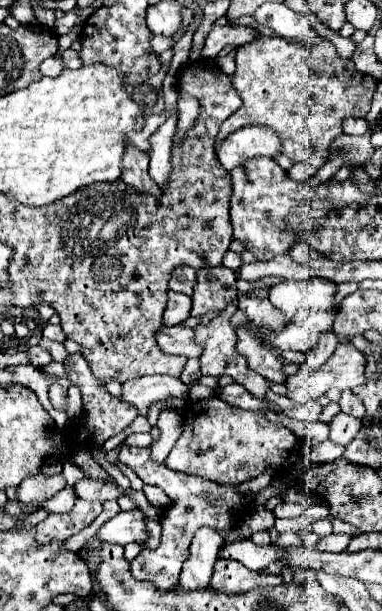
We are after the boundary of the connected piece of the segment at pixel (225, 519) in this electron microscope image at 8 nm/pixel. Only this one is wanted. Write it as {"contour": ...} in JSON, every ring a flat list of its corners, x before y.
{"contour":[[121,446,119,450,119,460,133,468,133,472,151,486,161,488,173,504,163,510,163,518,159,520,161,524,161,542,155,550,141,550,141,554,131,562,131,572,137,580,147,580,155,588,161,590,173,590,177,586,177,578,181,572,181,566,185,558,189,556,189,546,195,536,195,532,203,526,209,526,225,536,225,544,241,542,245,536,237,534,235,530,243,524,243,516,249,516,251,504,245,502,243,494,237,492,235,486,221,486,215,482,209,482,205,478,197,476,187,476,187,474,177,474,169,470,165,464,155,464,149,458,149,448,133,448,133,446]]}

